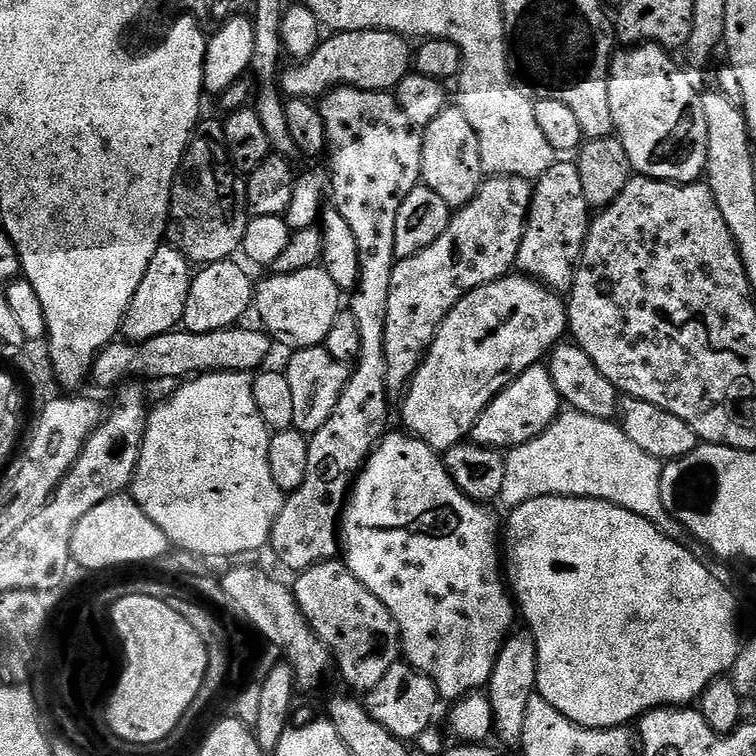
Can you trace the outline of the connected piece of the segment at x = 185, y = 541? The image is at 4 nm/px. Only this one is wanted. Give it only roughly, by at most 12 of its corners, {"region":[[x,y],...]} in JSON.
{"region":[[252,376],[153,407],[130,495],[173,545],[261,550],[286,496]]}

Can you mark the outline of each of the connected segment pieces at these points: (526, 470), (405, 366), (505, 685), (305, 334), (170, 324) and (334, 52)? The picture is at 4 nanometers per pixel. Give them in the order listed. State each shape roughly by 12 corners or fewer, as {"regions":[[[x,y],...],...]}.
{"regions":[[[561,411],[511,449],[498,500],[605,500],[705,555],[662,506],[661,461]],[[485,179],[438,242],[397,260],[389,393],[446,314],[516,268],[533,181]],[[509,635],[486,685],[495,739],[519,745],[536,639]],[[323,266],[254,288],[263,331],[321,347],[342,310]],[[165,242],[130,298],[123,339],[177,331],[193,265]],[[336,30],[285,67],[293,100],[333,88],[392,92],[414,52],[399,32]]]}

